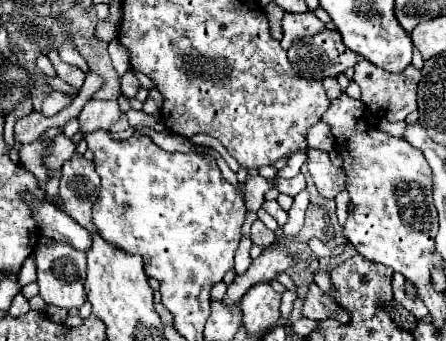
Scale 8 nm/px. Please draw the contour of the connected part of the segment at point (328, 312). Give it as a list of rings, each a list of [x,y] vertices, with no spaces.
[[[316,284],[310,286],[310,292],[304,300],[304,308],[302,308],[302,314],[306,318],[312,318],[312,320],[326,320],[326,318],[336,318],[336,314],[340,312],[342,308],[336,304],[336,300],[328,294],[324,294]]]

